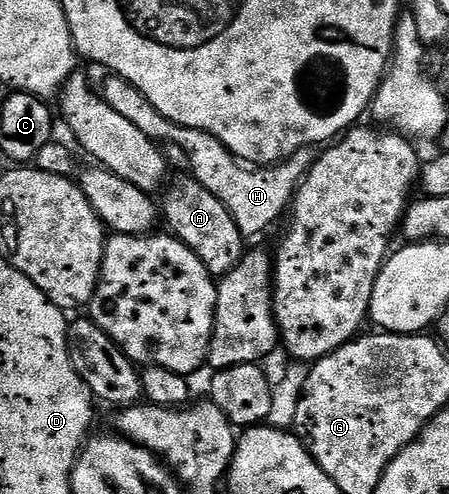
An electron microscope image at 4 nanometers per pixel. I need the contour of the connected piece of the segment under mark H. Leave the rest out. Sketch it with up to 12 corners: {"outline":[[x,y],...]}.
{"outline":[[139,88],[103,97],[143,136],[189,154],[197,179],[253,240],[290,209],[315,161],[250,168],[215,136],[177,126]]}

